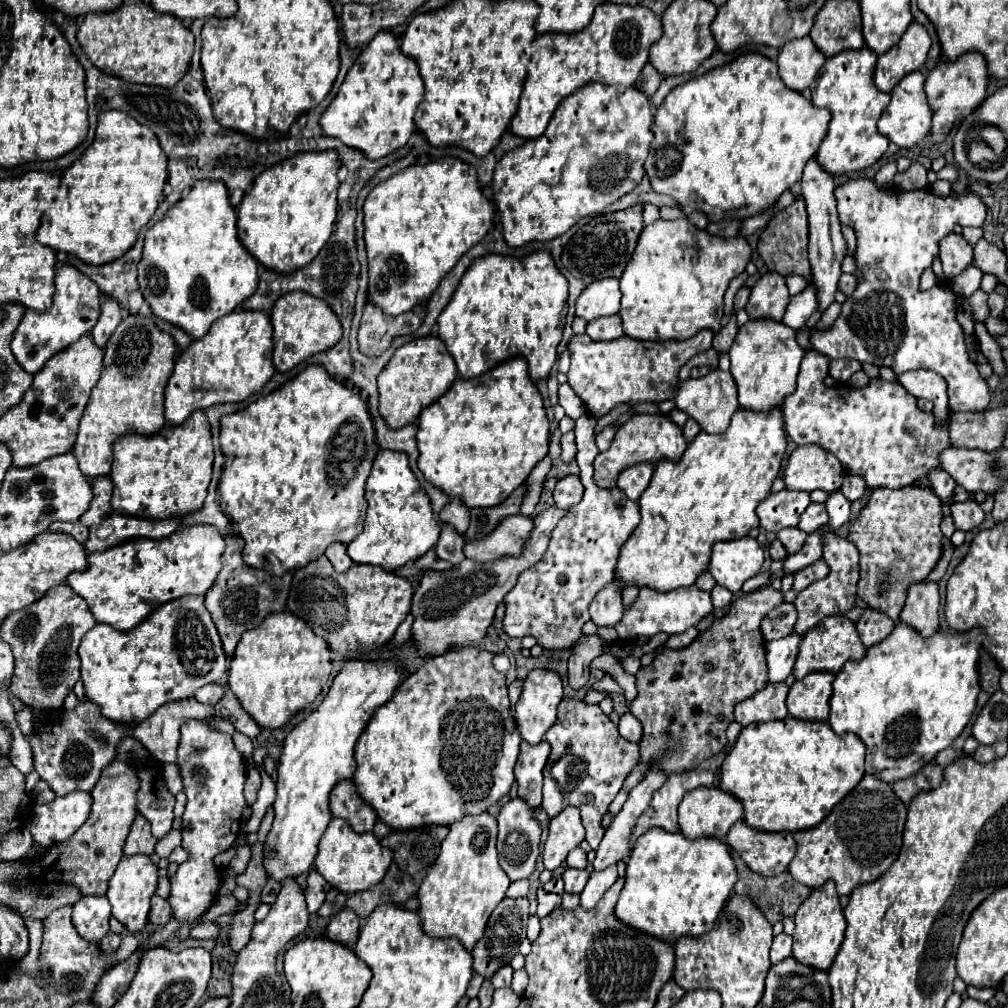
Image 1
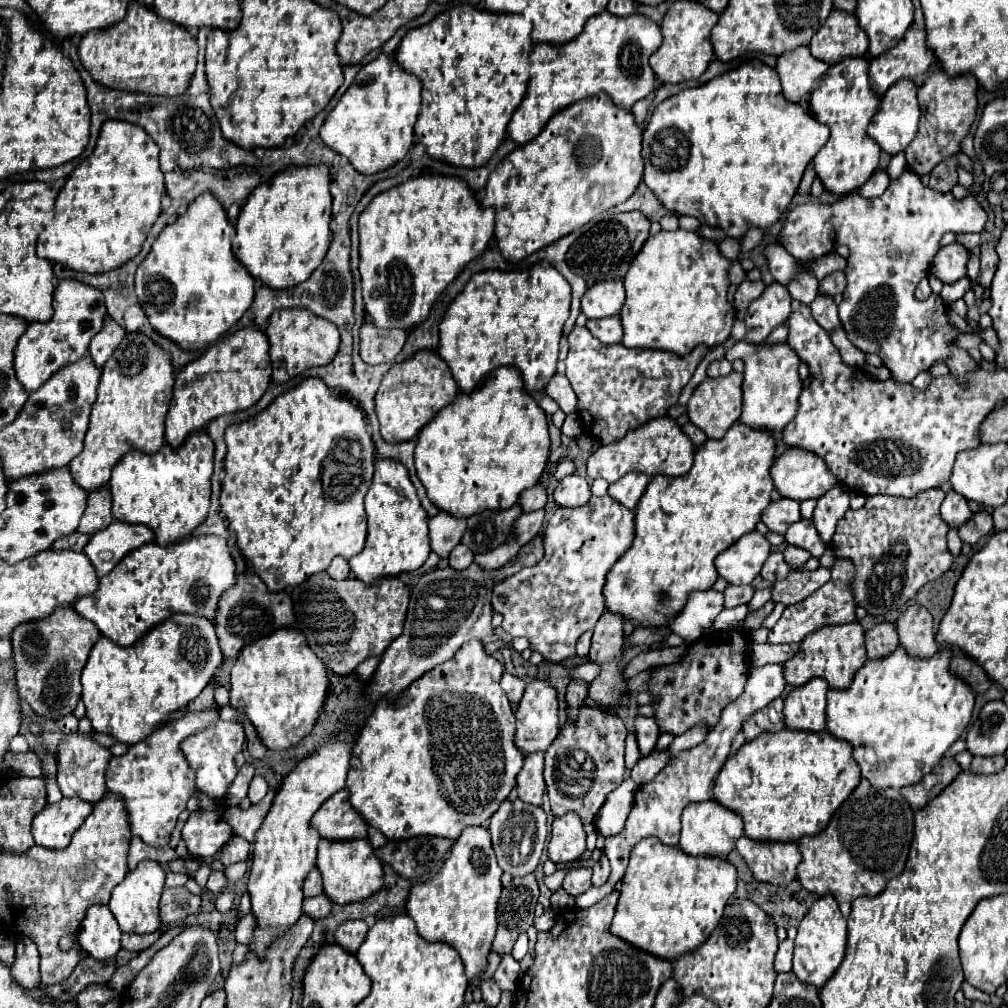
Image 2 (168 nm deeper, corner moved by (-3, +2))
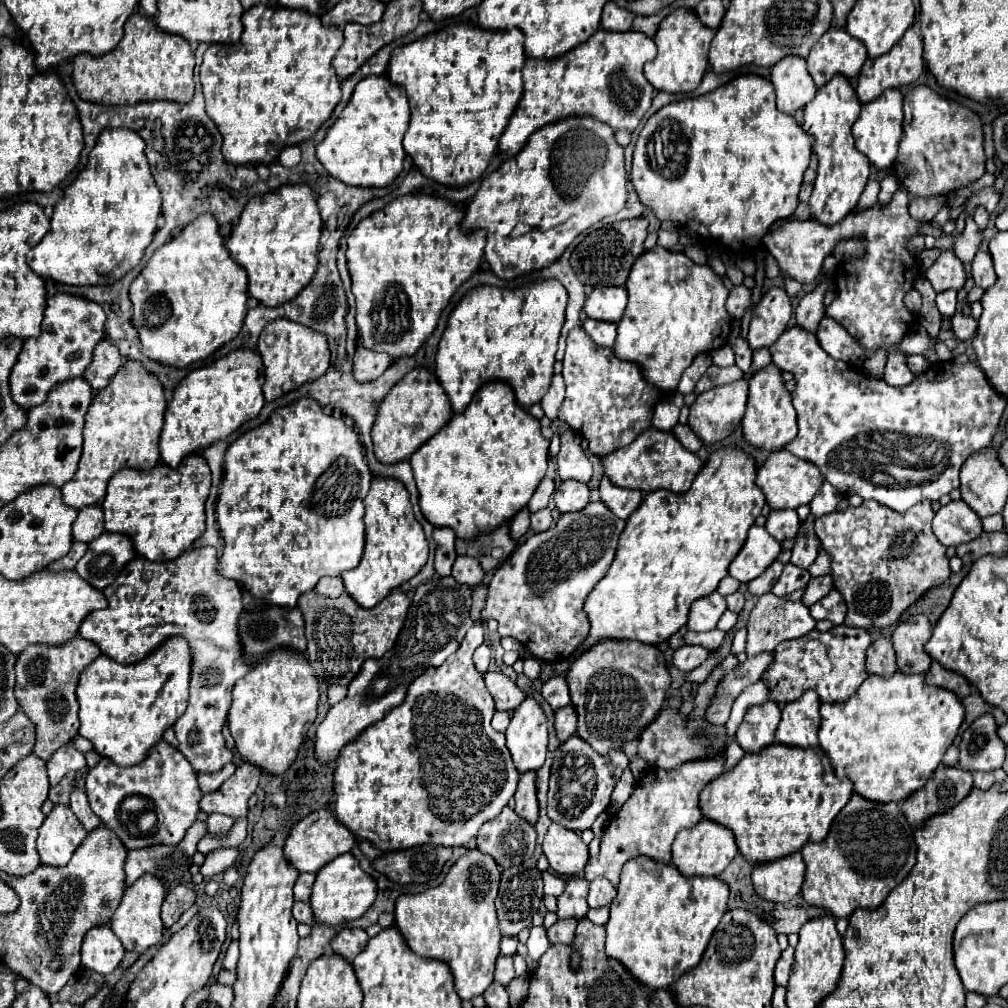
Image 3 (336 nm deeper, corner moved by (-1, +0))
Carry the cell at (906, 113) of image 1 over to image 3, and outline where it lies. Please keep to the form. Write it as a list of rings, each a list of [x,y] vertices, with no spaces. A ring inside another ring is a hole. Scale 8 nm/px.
[[[885,89],[877,101],[863,105],[859,119],[853,125],[855,147],[869,157],[873,165],[879,169],[889,169],[897,157],[897,147],[903,137],[903,95],[899,89]]]

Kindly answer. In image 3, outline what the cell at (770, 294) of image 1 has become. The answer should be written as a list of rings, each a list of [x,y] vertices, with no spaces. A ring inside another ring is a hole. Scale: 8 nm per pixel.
[[[769,289],[751,313],[747,335],[747,343],[751,345],[751,349],[773,345],[773,341],[777,341],[777,337],[787,329],[791,313],[793,307],[785,289]]]

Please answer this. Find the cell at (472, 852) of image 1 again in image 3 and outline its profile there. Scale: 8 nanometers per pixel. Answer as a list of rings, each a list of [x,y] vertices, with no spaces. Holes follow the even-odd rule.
[[[469,849],[449,869],[445,881],[425,893],[405,893],[395,905],[395,925],[403,933],[411,951],[421,957],[443,959],[455,977],[455,989],[461,999],[483,995],[493,983],[493,969],[499,957],[499,925],[495,897],[501,871],[493,857],[479,849]]]

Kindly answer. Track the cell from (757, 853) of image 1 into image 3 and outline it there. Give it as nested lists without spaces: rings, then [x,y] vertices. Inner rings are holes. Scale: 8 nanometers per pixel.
[[[793,853],[769,863],[759,863],[751,873],[757,895],[779,903],[789,903],[801,891],[803,877],[805,863],[801,853]]]

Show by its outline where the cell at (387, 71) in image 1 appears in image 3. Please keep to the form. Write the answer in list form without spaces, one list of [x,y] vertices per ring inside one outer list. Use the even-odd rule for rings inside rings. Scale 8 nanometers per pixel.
[[[385,75],[363,77],[347,107],[329,127],[325,139],[317,145],[317,159],[331,177],[355,187],[385,187],[403,169],[405,149],[401,145],[409,125],[411,109],[405,89],[391,83]]]

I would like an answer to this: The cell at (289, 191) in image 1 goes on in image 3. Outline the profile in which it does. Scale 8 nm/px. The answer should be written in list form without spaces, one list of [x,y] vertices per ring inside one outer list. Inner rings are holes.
[[[281,185],[277,191],[249,199],[239,221],[227,239],[227,249],[249,277],[249,295],[259,303],[277,307],[293,299],[315,275],[323,221],[313,189],[301,185]]]

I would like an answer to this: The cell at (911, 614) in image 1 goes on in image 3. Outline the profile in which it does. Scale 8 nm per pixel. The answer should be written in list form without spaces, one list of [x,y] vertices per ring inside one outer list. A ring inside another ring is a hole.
[[[911,615],[909,619],[905,619],[897,625],[891,639],[893,639],[895,651],[897,651],[897,665],[903,673],[925,673],[929,669],[931,657],[925,651],[925,643],[929,641],[929,637],[931,637],[931,623],[925,615]]]

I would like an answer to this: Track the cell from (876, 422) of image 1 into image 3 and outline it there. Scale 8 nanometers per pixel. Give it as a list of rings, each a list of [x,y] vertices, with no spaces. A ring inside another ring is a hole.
[[[799,325],[785,329],[769,351],[773,355],[773,363],[781,371],[791,371],[797,381],[793,391],[793,407],[797,411],[799,433],[783,449],[813,463],[825,481],[831,483],[841,495],[859,495],[865,501],[873,499],[899,513],[923,499],[937,501],[957,489],[963,461],[971,453],[991,445],[1001,413],[1007,405],[1007,399],[1001,397],[993,385],[989,385],[985,373],[975,361],[965,365],[955,365],[953,361],[931,365],[909,385],[891,387],[885,385],[883,379],[869,377],[863,369],[829,357],[829,353],[821,349],[815,333]]]

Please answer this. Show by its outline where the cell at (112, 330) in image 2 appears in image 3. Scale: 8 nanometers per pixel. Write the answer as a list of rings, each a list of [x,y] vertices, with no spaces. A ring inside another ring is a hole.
[[[101,339],[93,349],[93,361],[89,363],[89,369],[85,369],[83,375],[93,387],[93,393],[101,391],[109,383],[113,373],[117,373],[119,365],[121,365],[121,355],[117,345],[109,343],[107,339]]]

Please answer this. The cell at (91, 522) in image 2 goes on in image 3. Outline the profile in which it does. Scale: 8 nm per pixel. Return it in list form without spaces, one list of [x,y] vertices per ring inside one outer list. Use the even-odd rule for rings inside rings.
[[[89,505],[79,509],[79,515],[73,523],[73,539],[89,543],[103,533],[105,533],[105,527],[103,527],[101,505]]]

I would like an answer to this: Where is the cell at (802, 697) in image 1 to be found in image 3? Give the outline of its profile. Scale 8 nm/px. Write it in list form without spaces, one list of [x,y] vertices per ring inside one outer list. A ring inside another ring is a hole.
[[[813,689],[803,693],[797,701],[783,705],[783,717],[777,727],[777,743],[795,745],[795,747],[817,747],[819,739],[819,707],[821,701]]]

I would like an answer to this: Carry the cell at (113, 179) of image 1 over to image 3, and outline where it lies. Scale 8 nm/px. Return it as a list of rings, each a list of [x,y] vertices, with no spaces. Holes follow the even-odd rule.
[[[103,129],[99,139],[97,139],[97,145],[91,149],[89,153],[89,163],[87,167],[77,175],[77,179],[65,189],[65,195],[61,197],[61,201],[55,205],[53,209],[53,217],[51,217],[51,229],[49,219],[49,231],[47,235],[41,239],[41,243],[37,243],[35,247],[29,247],[29,253],[27,253],[27,263],[29,267],[43,279],[53,279],[57,283],[67,283],[67,285],[105,285],[109,281],[117,281],[121,279],[127,271],[131,271],[143,257],[143,251],[145,247],[151,243],[153,235],[155,235],[155,229],[157,229],[157,217],[161,213],[161,193],[155,185],[155,179],[151,175],[151,169],[149,169],[149,161],[145,157],[145,141],[133,133],[131,129]]]

